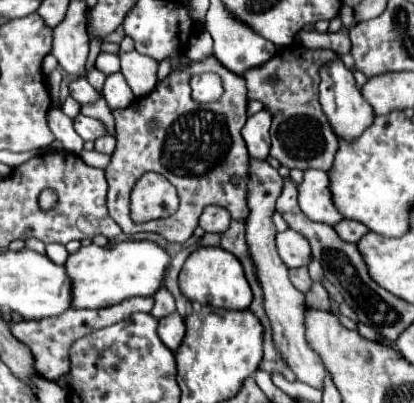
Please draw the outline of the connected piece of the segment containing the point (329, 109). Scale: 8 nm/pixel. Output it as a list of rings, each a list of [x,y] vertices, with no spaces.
[[[328,61],[320,67],[320,79],[320,103],[334,133],[348,141],[356,139],[360,131],[364,131],[364,127],[368,127],[368,123],[374,119],[374,111],[368,107],[368,103],[364,103],[352,71],[342,61]]]

